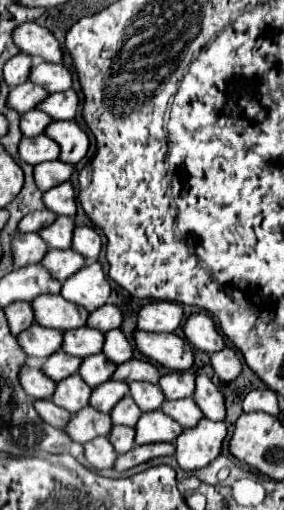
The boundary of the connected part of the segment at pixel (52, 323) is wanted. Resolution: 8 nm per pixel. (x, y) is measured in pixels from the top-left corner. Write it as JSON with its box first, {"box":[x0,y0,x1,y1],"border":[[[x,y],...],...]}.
{"box":[31,295,89,331],"border":[[[41,295],[31,305],[35,309],[35,321],[43,327],[69,331],[87,325],[89,311],[63,299],[61,295]]]}

